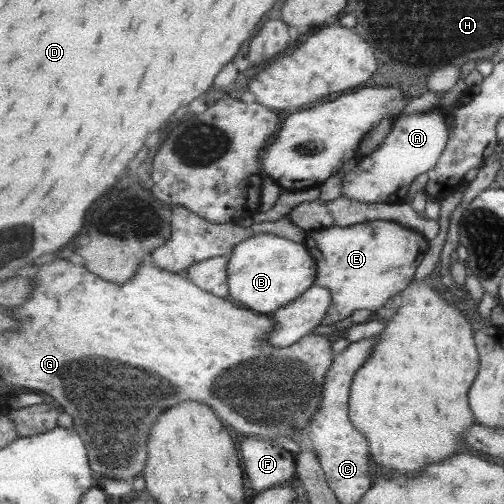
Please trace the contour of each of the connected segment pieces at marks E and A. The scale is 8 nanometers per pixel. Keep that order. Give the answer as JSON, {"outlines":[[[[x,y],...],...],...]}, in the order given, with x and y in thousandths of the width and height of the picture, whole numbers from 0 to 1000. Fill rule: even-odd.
{"outlines":[[[[724,438],[700,448],[647,448],[609,458],[599,480],[609,504],[627,524],[629,567],[639,567],[653,583],[653,609],[635,635],[637,647],[663,643],[667,635],[692,629],[704,615],[728,615],[740,623],[760,609],[782,583],[796,579],[819,556],[823,534],[849,496],[849,480],[823,456],[800,450],[780,438]]],[[[869,212],[839,222],[823,222],[813,228],[802,228],[798,222],[788,228],[774,244],[776,258],[766,266],[768,274],[760,276],[756,290],[740,298],[732,310],[720,310],[712,321],[690,341],[677,341],[669,333],[655,349],[681,345],[677,349],[677,391],[685,391],[712,401],[738,403],[792,403],[808,387],[808,373],[829,345],[839,345],[867,321],[879,292],[889,276],[889,258],[879,244],[885,226]]]]}

